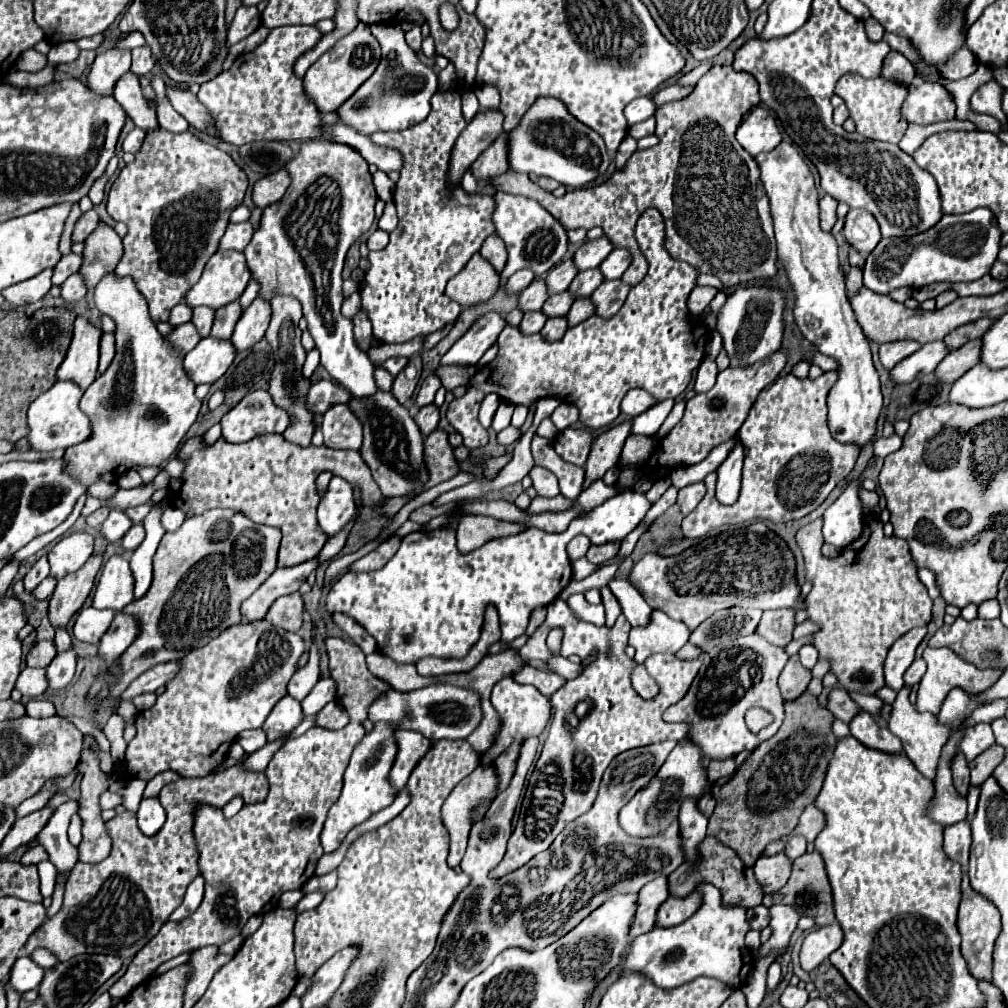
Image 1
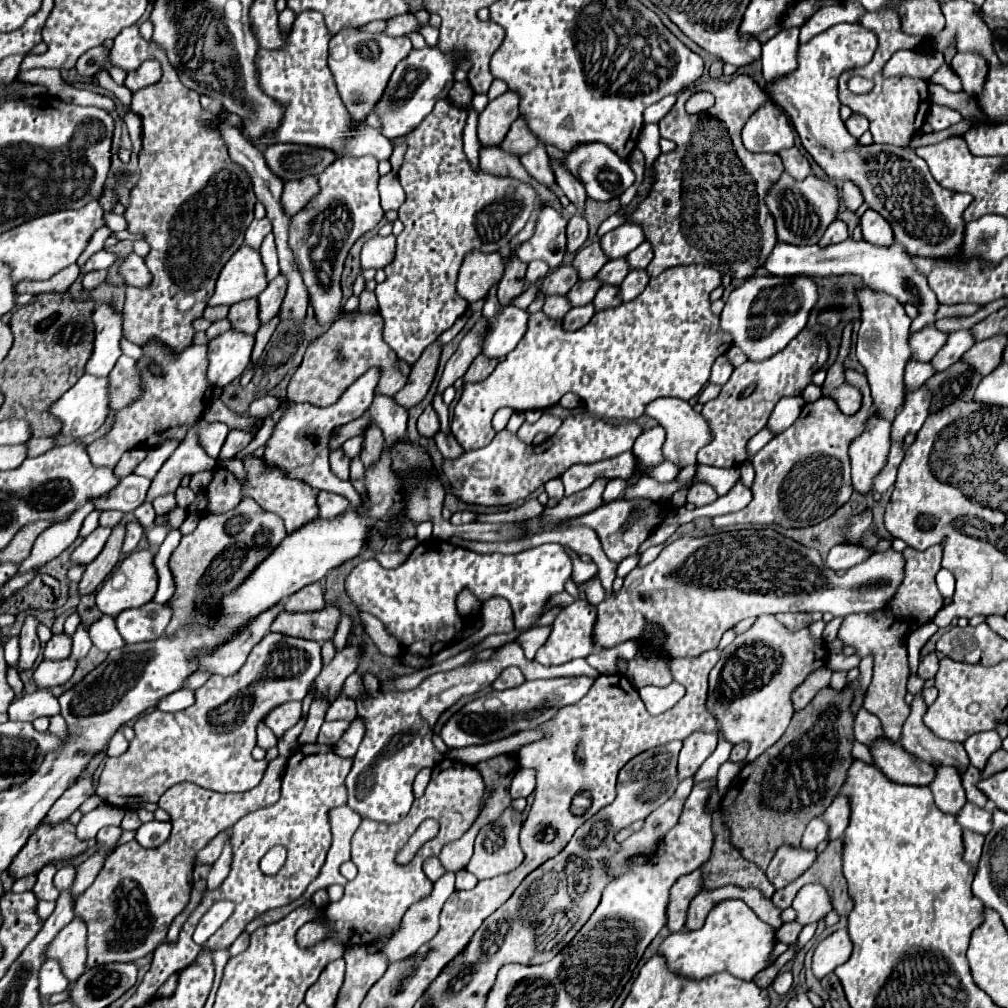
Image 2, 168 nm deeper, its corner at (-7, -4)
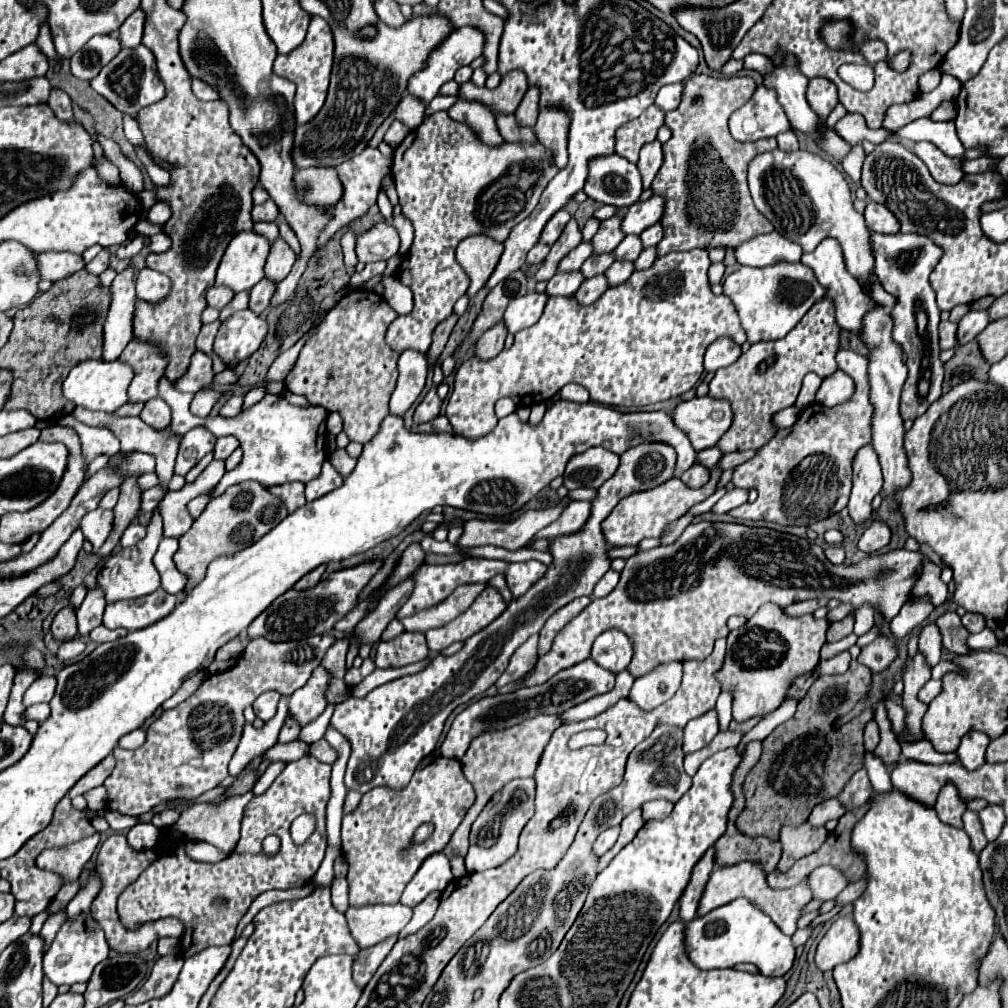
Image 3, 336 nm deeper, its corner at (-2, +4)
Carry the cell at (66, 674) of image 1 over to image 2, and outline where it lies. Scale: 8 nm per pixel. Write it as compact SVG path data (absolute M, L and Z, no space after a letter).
M79 627L77 633L73 635L73 649L71 649L71 659L75 659L77 663L89 653L91 649L91 639L87 635L87 629Z

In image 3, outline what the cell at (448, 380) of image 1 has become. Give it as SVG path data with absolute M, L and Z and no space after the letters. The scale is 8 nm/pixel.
M498 321L476 341L476 355L480 359L492 359L504 349L504 339L506 339L506 325L504 321Z

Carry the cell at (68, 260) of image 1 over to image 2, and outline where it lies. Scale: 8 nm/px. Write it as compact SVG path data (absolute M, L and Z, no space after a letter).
M97 251L95 255L91 255L87 259L87 263L81 267L81 273L91 273L91 271L97 271L97 269L107 269L109 265L113 265L117 259L117 255L109 253L109 251Z

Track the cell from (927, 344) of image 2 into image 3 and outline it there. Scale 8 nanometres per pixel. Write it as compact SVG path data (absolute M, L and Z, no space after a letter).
M940 323L940 345L942 349L954 349L958 345L956 341L956 331L958 331L958 323Z

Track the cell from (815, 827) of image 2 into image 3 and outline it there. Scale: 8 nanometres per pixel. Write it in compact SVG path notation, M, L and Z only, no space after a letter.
M826 799L826 801L818 803L812 809L812 813L808 817L808 823L812 823L812 825L824 825L830 819L840 819L844 813L846 813L846 807L838 799Z

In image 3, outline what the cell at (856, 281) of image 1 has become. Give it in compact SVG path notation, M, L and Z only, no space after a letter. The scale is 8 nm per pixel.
M836 371L834 375L830 375L822 381L822 385L816 393L816 403L834 407L834 405L840 405L842 401L846 401L848 397L852 397L852 391L854 391L852 379L846 373Z

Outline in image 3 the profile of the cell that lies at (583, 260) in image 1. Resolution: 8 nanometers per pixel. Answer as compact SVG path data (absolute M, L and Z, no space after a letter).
M652 195L648 201L638 201L634 203L626 217L624 217L624 223L622 223L622 231L624 233L642 233L642 229L646 229L648 225L654 225L662 219L662 213L664 213L664 205L666 205L666 199L660 197L660 195Z

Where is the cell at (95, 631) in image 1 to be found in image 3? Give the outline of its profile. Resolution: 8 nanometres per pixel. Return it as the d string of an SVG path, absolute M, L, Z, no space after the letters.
M100 625L90 633L90 639L94 639L96 643L106 643L106 641L116 641L118 637L124 637L126 633L128 633L126 629L106 629L104 625Z

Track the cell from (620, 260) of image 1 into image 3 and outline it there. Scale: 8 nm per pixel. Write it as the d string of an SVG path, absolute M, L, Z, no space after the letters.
M654 223L654 225L650 225L648 229L642 231L640 237L642 237L642 245L644 245L644 249L646 249L646 247L652 247L652 245L658 245L658 243L662 241L662 237L664 237L662 223Z

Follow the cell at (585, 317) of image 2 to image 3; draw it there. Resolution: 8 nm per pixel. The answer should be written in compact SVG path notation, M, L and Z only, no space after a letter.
M606 275L590 277L590 279L586 279L586 281L580 285L580 289L576 291L574 297L576 297L580 303L594 303L608 287L610 287L610 285L608 285Z

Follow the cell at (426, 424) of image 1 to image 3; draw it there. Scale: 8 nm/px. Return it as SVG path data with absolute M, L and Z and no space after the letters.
M432 387L426 397L420 401L420 405L416 407L414 411L414 423L426 423L426 421L432 421L434 417L440 415L440 405L442 405L442 399L436 395L436 389Z

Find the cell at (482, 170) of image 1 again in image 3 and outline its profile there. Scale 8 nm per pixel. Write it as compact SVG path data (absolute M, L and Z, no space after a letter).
M530 87L520 103L520 107L516 109L516 117L518 117L518 123L520 125L526 125L526 127L534 127L534 121L538 117L538 105L540 101L540 89L538 87Z

